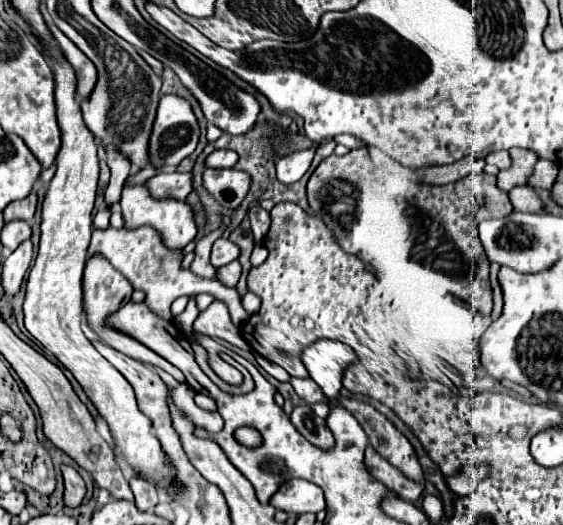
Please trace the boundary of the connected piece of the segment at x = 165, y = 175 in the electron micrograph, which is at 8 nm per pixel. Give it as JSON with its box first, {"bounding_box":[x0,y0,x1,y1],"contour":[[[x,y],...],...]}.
{"bounding_box":[146,172,192,200],"contour":[[[162,172],[146,182],[148,190],[154,198],[178,198],[186,200],[186,196],[192,192],[192,174],[180,174],[180,172]]]}

